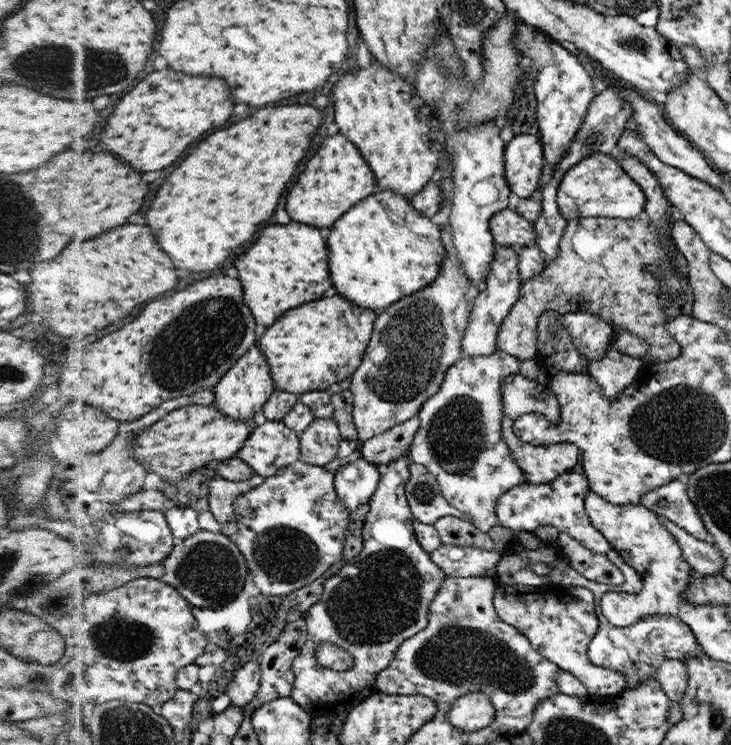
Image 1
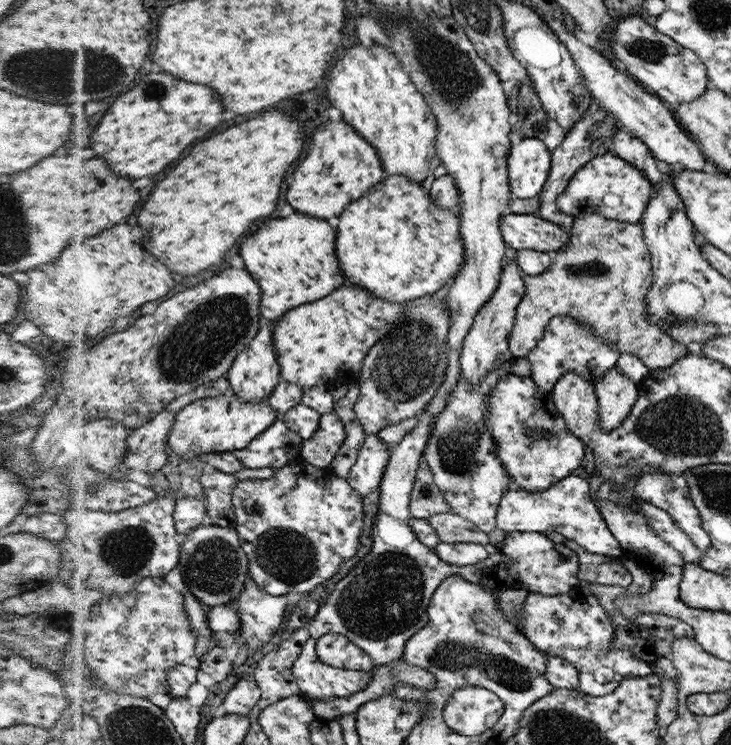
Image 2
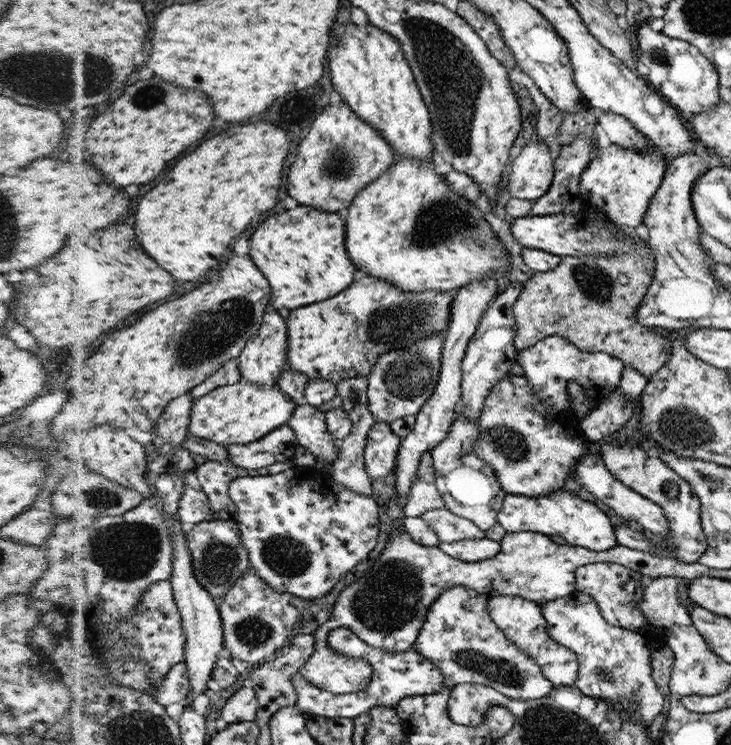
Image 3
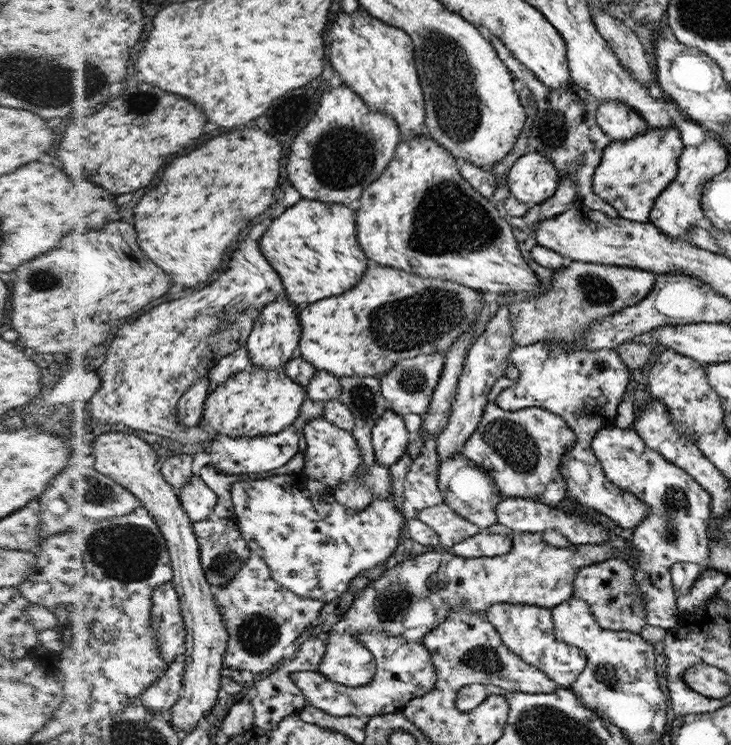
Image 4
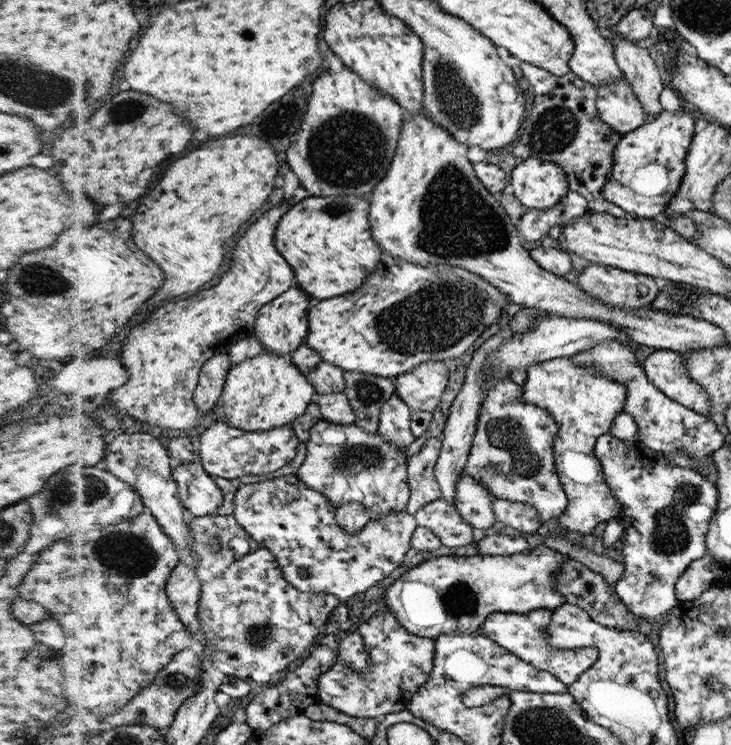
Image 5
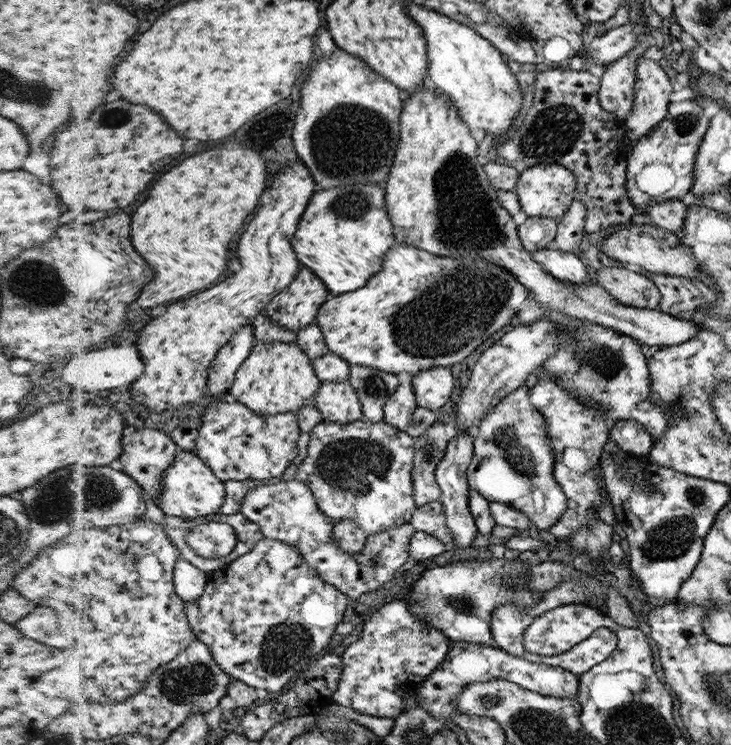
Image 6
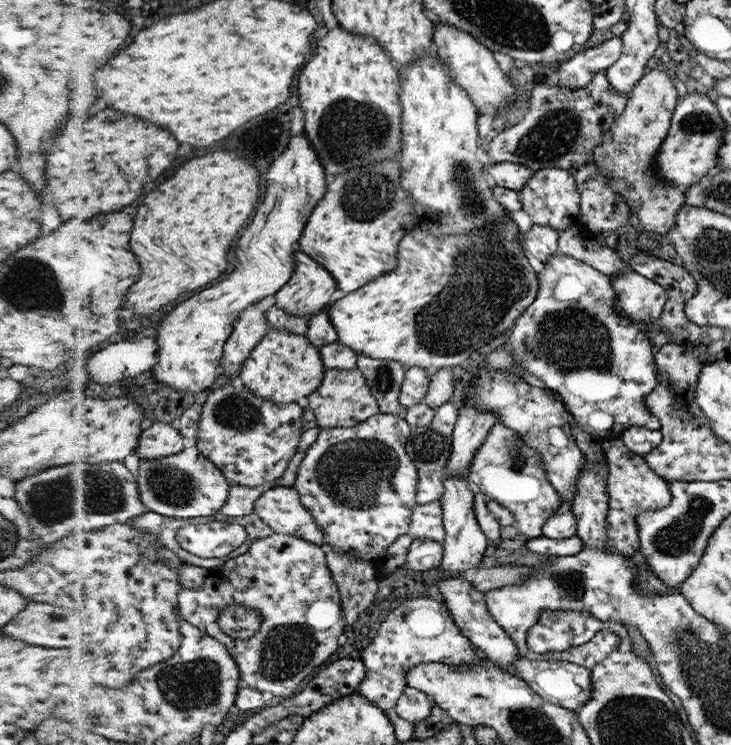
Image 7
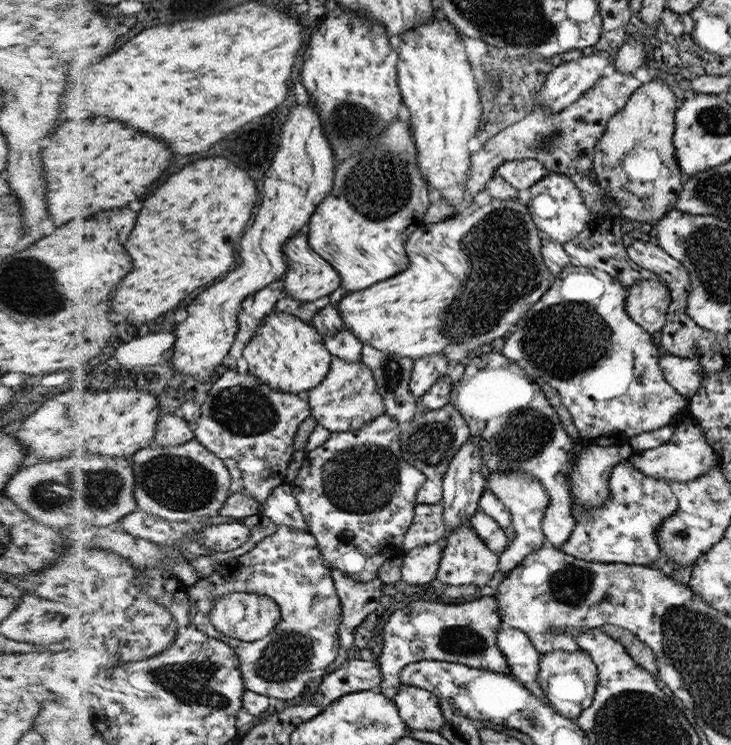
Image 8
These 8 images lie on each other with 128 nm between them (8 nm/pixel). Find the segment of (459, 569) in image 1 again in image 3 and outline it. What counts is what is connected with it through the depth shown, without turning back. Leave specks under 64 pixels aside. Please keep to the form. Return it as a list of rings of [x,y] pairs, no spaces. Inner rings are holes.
[[[466,539],[452,543],[439,543],[437,545],[444,553],[453,555],[453,558],[463,562],[480,562],[493,558],[501,552],[501,542],[488,539]]]

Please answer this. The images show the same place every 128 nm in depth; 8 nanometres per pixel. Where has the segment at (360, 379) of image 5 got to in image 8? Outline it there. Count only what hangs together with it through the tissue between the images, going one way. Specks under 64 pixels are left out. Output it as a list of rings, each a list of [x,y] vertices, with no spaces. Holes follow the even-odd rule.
[[[364,345],[361,352],[361,361],[366,363],[376,379],[376,391],[384,399],[384,412],[390,418],[396,418],[397,422],[404,425],[412,421],[417,414],[417,406],[420,398],[412,391],[413,358],[394,354],[388,351],[378,350],[377,347]]]

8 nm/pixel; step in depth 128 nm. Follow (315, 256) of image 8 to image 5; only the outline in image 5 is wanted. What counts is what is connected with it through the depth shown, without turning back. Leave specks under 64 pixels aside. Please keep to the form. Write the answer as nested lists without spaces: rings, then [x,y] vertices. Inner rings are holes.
[[[296,285],[281,297],[266,305],[261,310],[255,329],[260,335],[262,343],[264,343],[265,350],[290,355],[300,349],[310,336],[310,310],[315,303],[314,298],[310,296],[306,289]]]

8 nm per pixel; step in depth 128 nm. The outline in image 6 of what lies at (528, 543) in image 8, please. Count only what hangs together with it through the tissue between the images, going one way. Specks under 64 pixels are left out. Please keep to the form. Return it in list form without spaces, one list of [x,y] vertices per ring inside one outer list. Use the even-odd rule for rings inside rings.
[[[522,384],[508,393],[482,418],[475,431],[473,460],[469,465],[469,485],[489,502],[506,503],[528,515],[533,526],[549,529],[566,512],[566,496],[554,482],[555,454],[548,438],[544,416],[534,408],[528,386]]]

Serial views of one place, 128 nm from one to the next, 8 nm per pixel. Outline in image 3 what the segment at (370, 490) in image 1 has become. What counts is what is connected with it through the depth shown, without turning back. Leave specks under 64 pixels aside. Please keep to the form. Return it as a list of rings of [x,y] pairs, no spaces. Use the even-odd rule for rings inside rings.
[[[377,421],[369,432],[365,448],[365,462],[373,481],[382,479],[396,467],[398,448],[402,437],[398,436],[390,423]]]

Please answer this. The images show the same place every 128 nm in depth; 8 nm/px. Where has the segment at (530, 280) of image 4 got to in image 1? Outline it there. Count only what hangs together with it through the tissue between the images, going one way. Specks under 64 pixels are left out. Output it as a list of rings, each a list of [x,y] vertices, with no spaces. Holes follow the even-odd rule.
[[[392,189],[377,190],[365,200],[358,201],[330,229],[326,242],[336,294],[362,308],[376,311],[386,309],[394,302],[425,289],[441,276],[442,260],[446,258],[443,226],[434,224],[430,217],[414,209],[406,195],[396,194]]]

